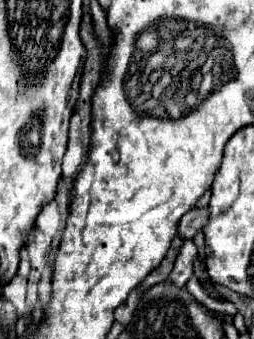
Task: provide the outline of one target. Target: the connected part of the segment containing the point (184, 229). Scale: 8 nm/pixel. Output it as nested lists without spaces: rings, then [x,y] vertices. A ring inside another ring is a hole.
[[[193,208],[187,212],[179,222],[179,236],[183,240],[191,240],[197,230],[201,230],[203,222],[207,222],[207,210],[205,208]]]

